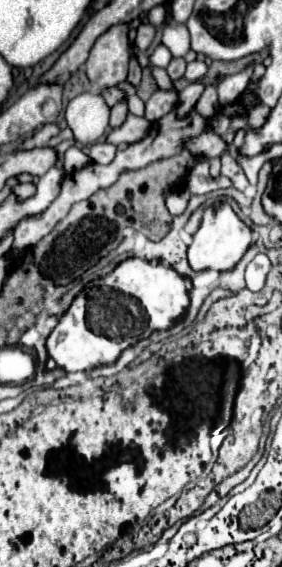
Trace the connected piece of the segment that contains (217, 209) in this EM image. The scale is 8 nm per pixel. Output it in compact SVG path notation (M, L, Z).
M222 202L218 206L208 206L204 210L200 228L194 234L194 240L188 248L188 262L192 266L192 270L230 270L248 250L248 246L252 244L252 232L250 228L238 218L238 214L232 210L232 206L228 202Z

